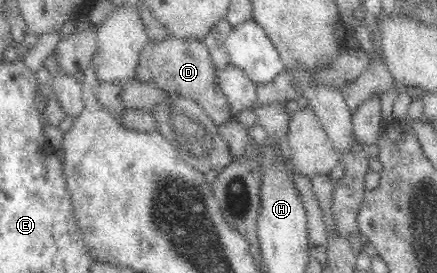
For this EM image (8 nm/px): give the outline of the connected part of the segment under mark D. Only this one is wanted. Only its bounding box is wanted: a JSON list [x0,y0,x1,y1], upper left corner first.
[135,36,232,129]

